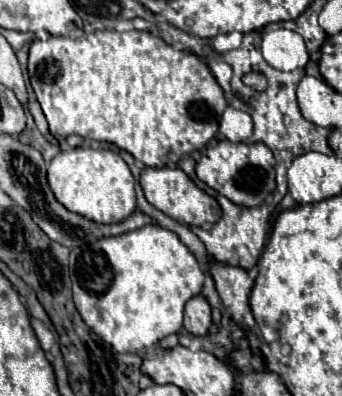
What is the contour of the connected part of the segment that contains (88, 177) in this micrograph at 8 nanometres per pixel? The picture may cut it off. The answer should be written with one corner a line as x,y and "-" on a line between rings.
75,147
71,151
59,151
47,167
47,181
55,199
59,199
63,207
95,223
119,223
137,207
135,177
123,157
111,149

